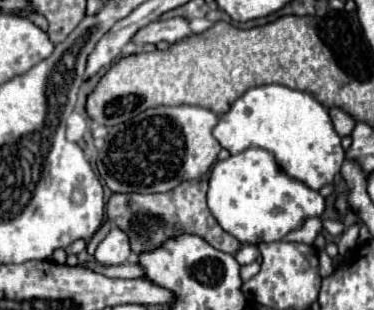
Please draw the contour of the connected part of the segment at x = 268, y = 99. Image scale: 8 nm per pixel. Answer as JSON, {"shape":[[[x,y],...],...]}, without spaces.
{"shape":[[[282,84],[250,88],[232,108],[220,116],[214,128],[214,138],[230,154],[240,154],[246,148],[262,148],[274,156],[278,166],[294,180],[320,190],[334,182],[344,162],[340,136],[336,134],[328,110],[308,92],[292,90]]]}

